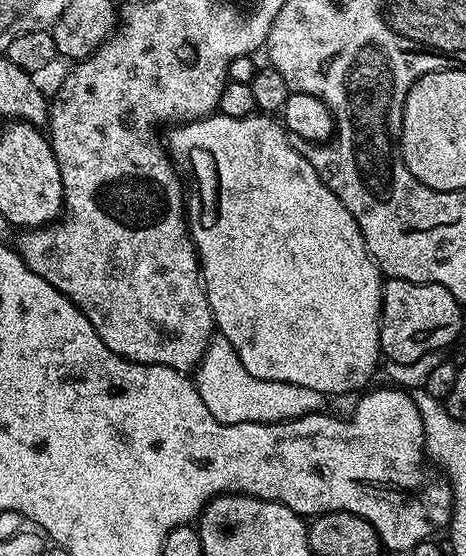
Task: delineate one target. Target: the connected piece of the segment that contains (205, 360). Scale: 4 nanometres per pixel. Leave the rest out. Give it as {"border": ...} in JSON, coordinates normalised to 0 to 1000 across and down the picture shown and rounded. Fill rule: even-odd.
{"border":[[[474,601],[453,604],[451,619],[438,629],[412,682],[425,696],[429,716],[438,716],[438,730],[446,730],[446,745],[455,745],[455,752],[476,763],[603,763],[609,755],[633,755],[685,739],[695,725],[691,707],[661,701],[661,694],[635,694],[627,687],[584,687],[532,673],[498,615],[489,615],[489,608]]]}

